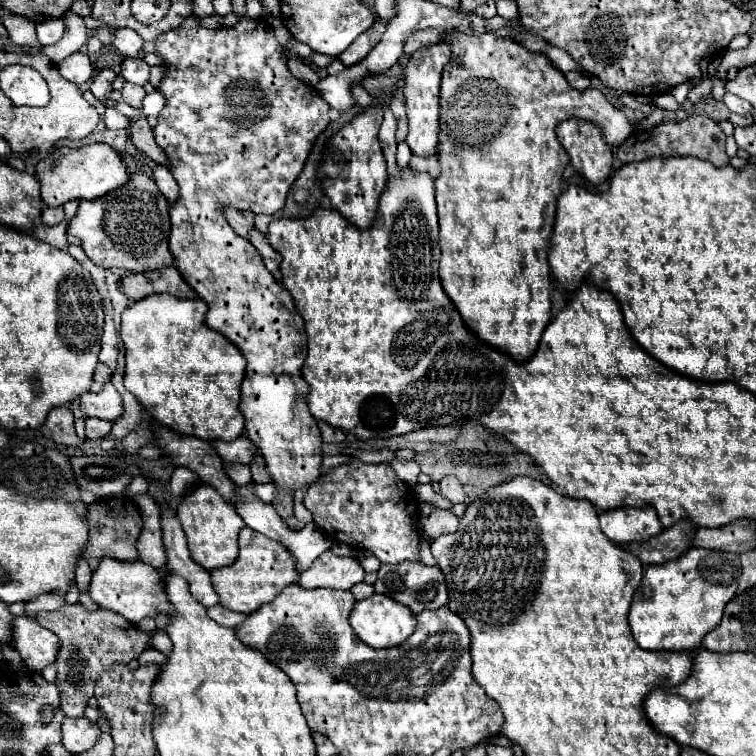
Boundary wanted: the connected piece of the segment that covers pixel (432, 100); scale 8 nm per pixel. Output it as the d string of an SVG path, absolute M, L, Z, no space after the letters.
M437 43L433 47L423 47L415 51L405 69L405 103L409 115L409 135L407 145L413 155L429 157L437 155L439 145L439 87L441 87L441 71L451 59L451 51L447 43Z

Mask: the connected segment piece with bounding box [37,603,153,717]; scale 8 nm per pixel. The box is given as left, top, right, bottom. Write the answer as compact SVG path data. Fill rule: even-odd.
M81 603L63 605L63 609L53 613L47 613L47 611L37 613L37 621L61 639L61 651L55 663L57 667L55 685L59 687L61 707L67 717L83 717L87 709L87 701L93 697L95 683L103 673L103 669L115 663L131 663L145 649L151 649L153 633L139 631L137 627L127 623L123 615L107 609L97 609L89 613L81 607Z

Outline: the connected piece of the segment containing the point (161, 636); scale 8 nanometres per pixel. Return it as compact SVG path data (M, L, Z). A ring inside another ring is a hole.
M157 631L157 633L153 635L153 647L155 647L157 651L161 651L163 655L169 655L171 649L173 649L171 639L169 639L165 633L161 633L161 631Z

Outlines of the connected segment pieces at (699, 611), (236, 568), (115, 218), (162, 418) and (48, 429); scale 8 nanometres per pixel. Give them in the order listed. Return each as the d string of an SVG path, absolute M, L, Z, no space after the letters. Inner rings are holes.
M691 547L679 559L663 563L663 565L649 565L641 579L641 595L635 595L631 609L629 609L629 627L633 637L641 649L647 651L695 651L701 647L703 635L719 625L725 605L733 599L737 591L737 579L741 575L741 563L737 553L725 551L707 551L699 547Z
M245 527L239 533L237 561L229 567L221 567L221 569L211 571L211 581L213 581L217 595L221 597L223 607L249 615L255 609L259 609L261 605L273 601L283 587L297 583L299 573L295 567L297 567L295 557L279 541L273 541L273 539L265 537L263 533L257 533L249 527Z
M143 171L131 173L123 187L109 191L103 199L83 199L67 231L81 239L87 257L103 269L117 267L121 271L141 273L173 263L169 251L169 203L155 185L155 179Z
M149 295L145 299L135 301L129 305L123 315L121 315L121 339L125 345L125 389L139 399L139 403L147 409L149 415L153 415L161 425L181 433L181 435L193 435L199 439L221 439L221 441L233 441L243 433L243 413L239 409L241 401L241 381L245 375L245 359L243 353L229 341L225 335L209 329L205 325L205 313L207 313L207 303L203 299L179 299L173 295Z
M55 407L51 409L51 415L47 417L45 425L41 427L41 433L51 439L53 443L61 443L67 447L79 447L83 439L77 437L73 427L73 413L67 407Z

